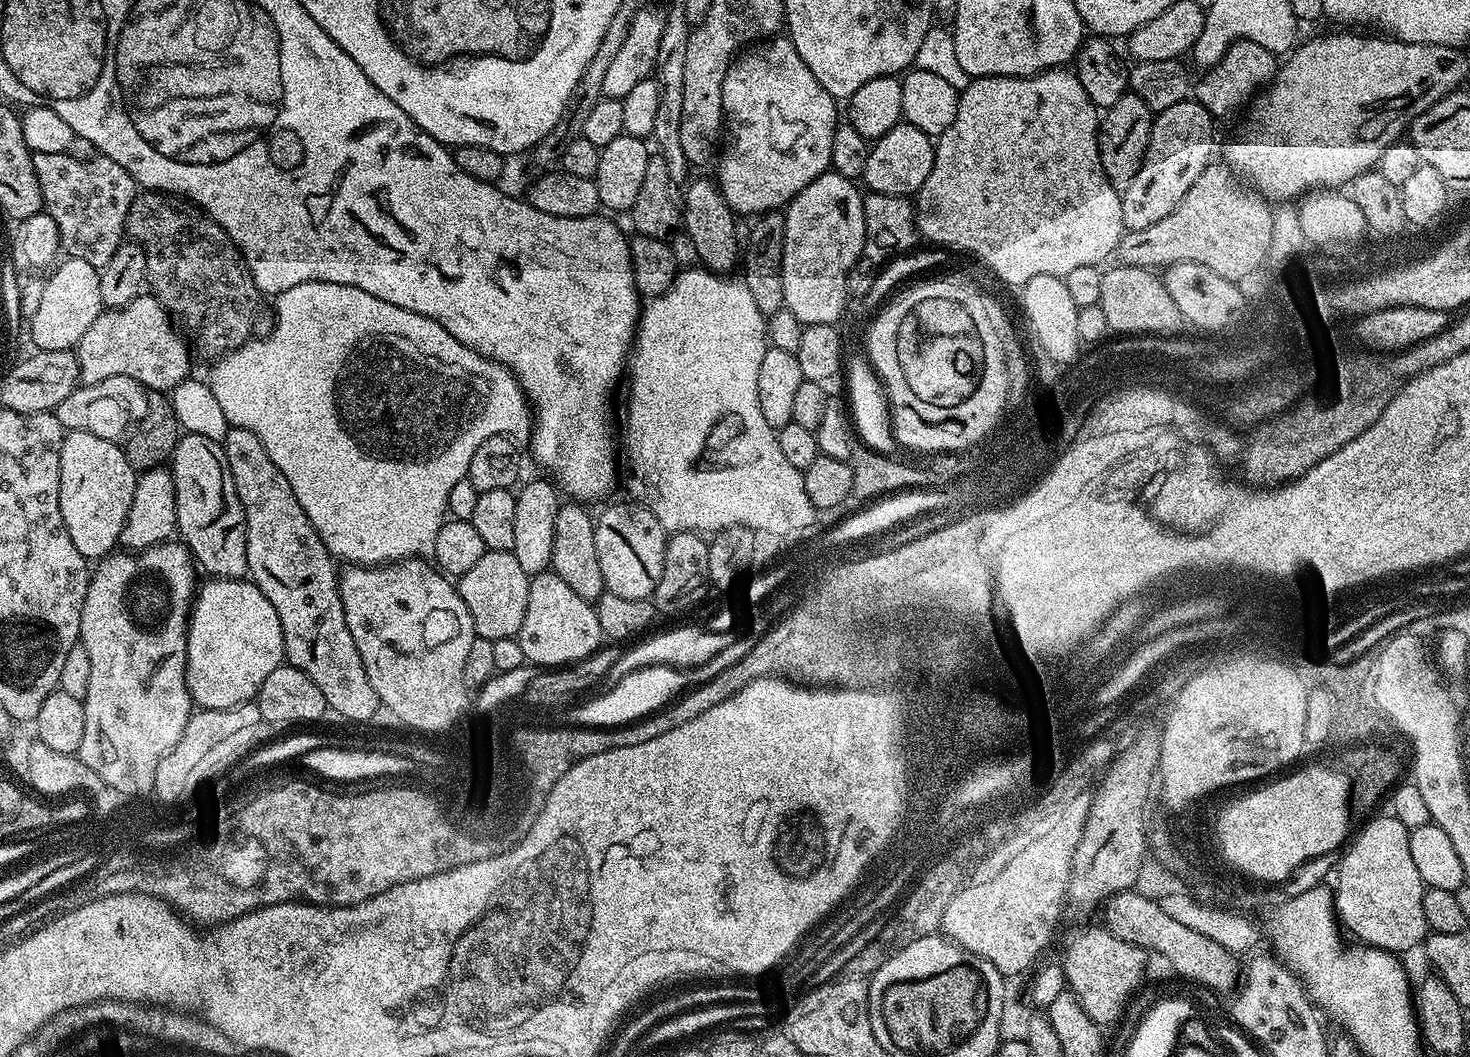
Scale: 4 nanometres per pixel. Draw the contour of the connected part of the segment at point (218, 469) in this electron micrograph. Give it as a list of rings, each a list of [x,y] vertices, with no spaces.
[[[184,434],[176,444],[170,461],[176,495],[176,526],[179,539],[192,554],[193,561],[208,571],[209,577],[218,580],[242,580],[248,576],[246,562],[246,518],[238,490],[234,490],[234,478],[226,462],[224,445],[214,438],[202,438],[202,434]]]

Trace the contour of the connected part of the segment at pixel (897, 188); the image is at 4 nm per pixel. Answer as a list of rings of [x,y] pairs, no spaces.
[[[896,124],[869,147],[862,175],[862,182],[865,184],[863,187],[868,192],[911,197],[920,191],[922,182],[926,182],[926,177],[934,166],[935,157],[936,145],[933,137],[918,130],[913,124]]]

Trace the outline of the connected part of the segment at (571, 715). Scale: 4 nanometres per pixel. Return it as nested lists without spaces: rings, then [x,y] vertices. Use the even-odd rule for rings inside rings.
[[[649,664],[629,674],[628,679],[613,691],[612,696],[603,696],[588,704],[579,703],[576,708],[567,709],[566,716],[570,723],[576,724],[572,726],[585,728],[612,728],[615,724],[630,724],[675,700],[693,683],[692,676],[691,671],[670,664]]]

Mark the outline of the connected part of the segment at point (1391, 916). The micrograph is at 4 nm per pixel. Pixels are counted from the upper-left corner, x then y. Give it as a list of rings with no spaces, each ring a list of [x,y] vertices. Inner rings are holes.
[[[1391,814],[1375,816],[1357,834],[1356,841],[1347,845],[1348,853],[1340,860],[1334,887],[1334,911],[1339,923],[1345,929],[1348,927],[1361,945],[1405,954],[1430,932],[1426,914],[1422,914],[1426,886],[1414,867],[1414,858],[1410,858],[1410,830]]]

